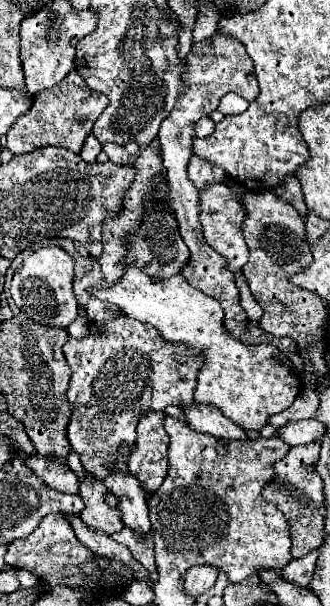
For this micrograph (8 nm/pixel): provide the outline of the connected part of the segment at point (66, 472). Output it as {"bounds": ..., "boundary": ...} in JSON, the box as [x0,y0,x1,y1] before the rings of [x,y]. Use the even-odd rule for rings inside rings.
{"bounds":[25,455,79,495],"boundary":[[[39,455],[29,457],[25,463],[41,481],[45,481],[47,487],[59,493],[71,493],[71,495],[79,493],[79,481],[67,465],[61,465],[51,457],[39,457]]]}

